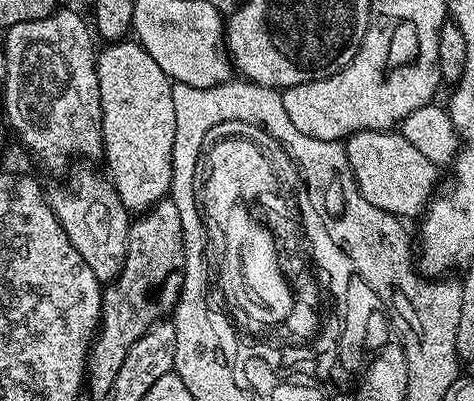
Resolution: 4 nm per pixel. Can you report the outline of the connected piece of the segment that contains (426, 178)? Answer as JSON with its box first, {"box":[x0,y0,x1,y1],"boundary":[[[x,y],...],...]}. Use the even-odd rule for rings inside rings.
{"box":[344,131,439,216],"boundary":[[[357,131],[344,143],[348,165],[354,174],[362,196],[376,209],[384,209],[389,215],[421,216],[439,186],[439,164],[433,163],[406,141],[400,133],[389,131]]]}

